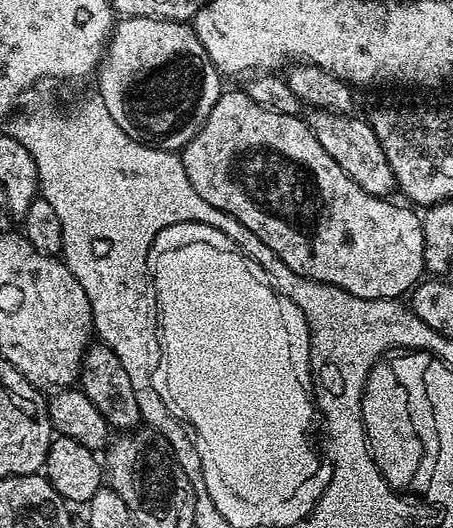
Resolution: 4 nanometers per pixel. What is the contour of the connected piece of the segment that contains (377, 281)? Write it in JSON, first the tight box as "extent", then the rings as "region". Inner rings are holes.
{"extent":[181,90,425,300],"region":[[[239,90],[239,92],[224,91],[219,97],[217,106],[213,106],[209,118],[201,126],[201,130],[194,133],[188,139],[187,145],[181,149],[181,159],[189,182],[193,182],[193,190],[197,190],[197,194],[201,194],[201,198],[205,198],[205,202],[209,202],[209,206],[213,206],[217,210],[229,214],[237,222],[241,222],[241,226],[245,226],[254,236],[261,238],[261,242],[265,246],[269,246],[269,250],[273,250],[273,254],[277,254],[277,258],[281,258],[281,262],[285,262],[285,266],[289,266],[289,270],[301,274],[307,281],[332,284],[357,298],[366,300],[393,300],[406,297],[420,283],[421,277],[424,275],[425,241],[422,219],[418,215],[414,216],[410,212],[410,210],[412,211],[410,207],[407,207],[408,209],[398,208],[397,205],[390,204],[390,199],[374,196],[361,190],[361,186],[357,186],[357,182],[353,182],[349,178],[349,174],[345,174],[345,170],[341,170],[341,166],[337,166],[337,162],[333,162],[333,158],[329,158],[325,146],[321,146],[321,142],[317,142],[315,128],[307,125],[299,116],[290,116],[288,112],[277,112],[273,108],[267,108],[264,104],[258,104],[243,90]]]}

